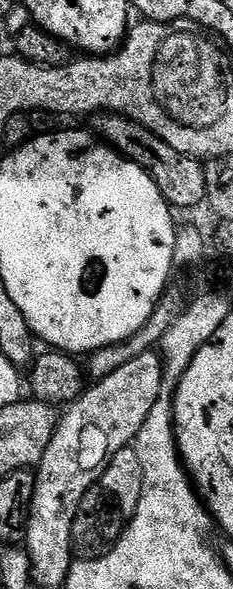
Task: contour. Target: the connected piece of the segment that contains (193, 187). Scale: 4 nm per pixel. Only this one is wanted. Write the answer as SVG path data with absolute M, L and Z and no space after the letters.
M98 113L93 116L92 122L94 122L93 130L96 132L97 138L101 139L106 146L119 151L126 159L140 165L140 169L144 169L150 174L152 181L156 181L160 193L171 208L194 207L197 203L205 204L204 173L206 168L199 160L193 159L191 155L176 153L176 149L172 149L172 145L164 145L164 141L160 141L160 137L156 137L156 133L144 129L144 125L123 115Z

